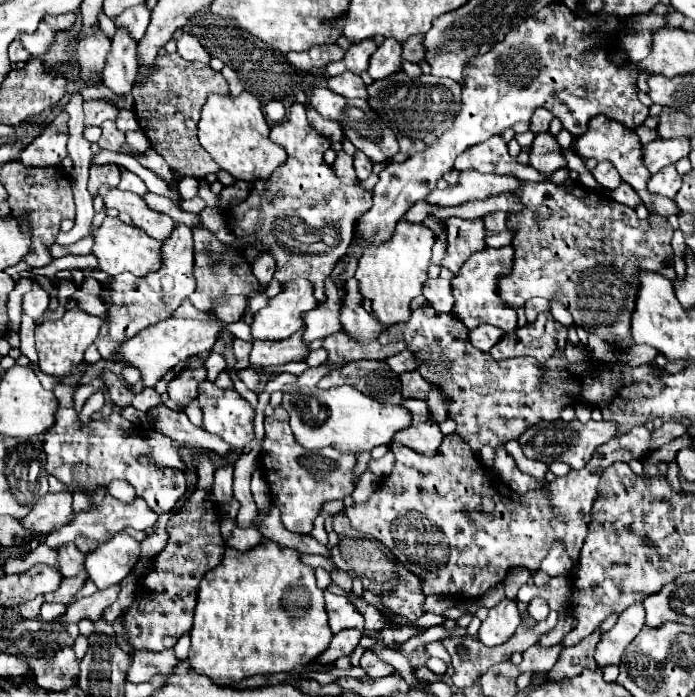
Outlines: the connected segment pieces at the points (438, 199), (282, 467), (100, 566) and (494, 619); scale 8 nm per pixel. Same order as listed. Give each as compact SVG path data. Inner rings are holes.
M475 169L461 171L459 181L445 191L435 189L427 197L429 203L449 207L449 205L459 205L471 199L487 199L493 195L501 193L515 193L517 185L521 185L519 179L515 177L505 177L505 175L485 175Z
M277 407L271 417L265 417L265 441L261 463L265 481L271 489L271 499L281 511L281 521L285 529L293 533L309 533L323 503L331 499L343 499L355 489L351 479L351 471L357 463L355 457L339 453L337 449L309 451L297 445L289 427L289 415L281 407Z
M125 531L87 555L85 569L99 589L121 583L139 561L139 543Z
M503 599L495 607L489 609L487 619L481 623L477 639L489 647L505 643L515 629L521 625L521 613L517 609L517 601Z

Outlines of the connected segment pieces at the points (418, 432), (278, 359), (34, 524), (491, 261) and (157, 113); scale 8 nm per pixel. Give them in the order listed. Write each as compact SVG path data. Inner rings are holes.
M403 399L403 405L413 413L413 427L399 431L395 435L395 441L401 441L409 449L423 453L427 457L433 457L439 453L439 445L445 439L439 431L439 425L431 421L429 407L425 401L419 399Z
M303 329L287 337L285 341L255 341L251 351L253 367L279 367L291 361L305 361L309 355L309 343L301 341Z
M47 493L45 497L39 499L39 503L31 509L31 513L21 521L21 525L33 529L35 533L47 535L57 525L65 525L65 521L73 519L73 509L71 509L71 493Z
M501 247L501 249L483 249L481 253L475 253L469 257L469 261L461 267L459 275L453 277L453 297L455 297L455 307L453 315L463 321L467 329L475 329L481 323L495 325L503 331L515 331L517 329L517 311L513 307L507 307L505 301L501 301L497 293L497 279L509 275L513 269L513 247Z
M179 53L159 55L155 59L155 67L149 81L133 89L137 121L147 139L151 141L151 147L167 161L170 169L173 169L173 183L177 183L185 175L201 179L209 173L219 171L219 165L197 141L197 121L209 93L227 95L229 85L225 77L213 71L209 65L185 61L183 57L179 57Z

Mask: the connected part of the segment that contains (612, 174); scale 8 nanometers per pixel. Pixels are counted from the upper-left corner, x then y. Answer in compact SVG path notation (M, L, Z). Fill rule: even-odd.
M601 161L597 163L597 167L591 171L591 175L595 177L595 181L603 187L603 189L617 189L619 183L621 183L621 177L617 173L617 169L613 169L613 165L609 161Z

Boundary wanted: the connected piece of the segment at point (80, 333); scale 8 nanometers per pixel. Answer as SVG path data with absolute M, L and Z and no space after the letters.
M67 309L59 321L43 321L35 329L35 347L39 355L39 369L53 377L71 375L71 369L83 361L83 351L97 339L101 317L87 315L81 309Z

